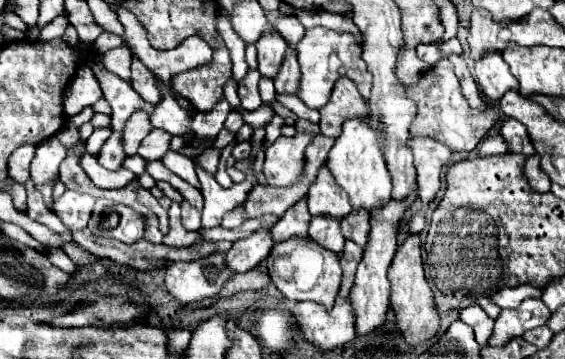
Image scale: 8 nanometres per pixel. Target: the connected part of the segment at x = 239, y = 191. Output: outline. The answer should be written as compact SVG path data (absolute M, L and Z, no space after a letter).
M250 165L244 172L244 182L235 183L230 188L222 188L214 176L206 174L204 170L196 168L198 178L202 182L202 196L204 196L204 210L202 210L202 228L216 228L220 226L226 212L234 210L236 206L244 204L252 188L256 186L256 176Z

